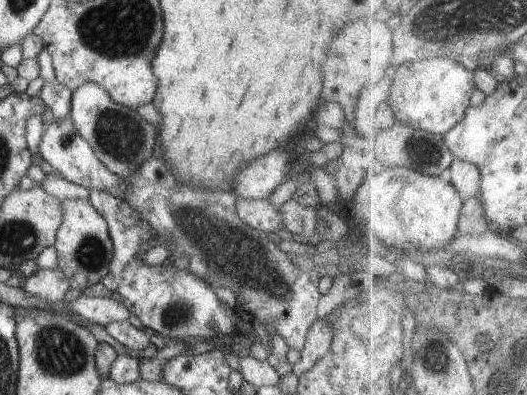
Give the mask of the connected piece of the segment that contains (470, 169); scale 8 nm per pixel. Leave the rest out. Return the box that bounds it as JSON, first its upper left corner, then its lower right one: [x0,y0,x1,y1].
[447,158,483,201]

